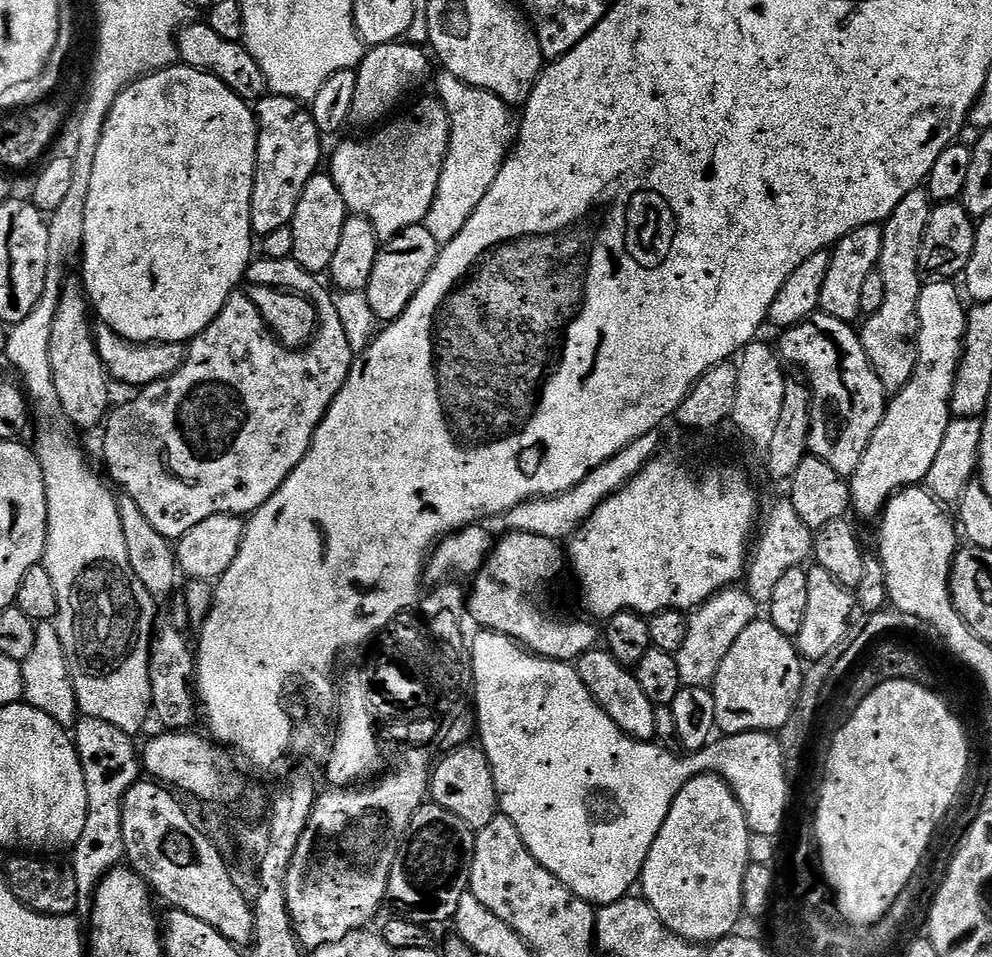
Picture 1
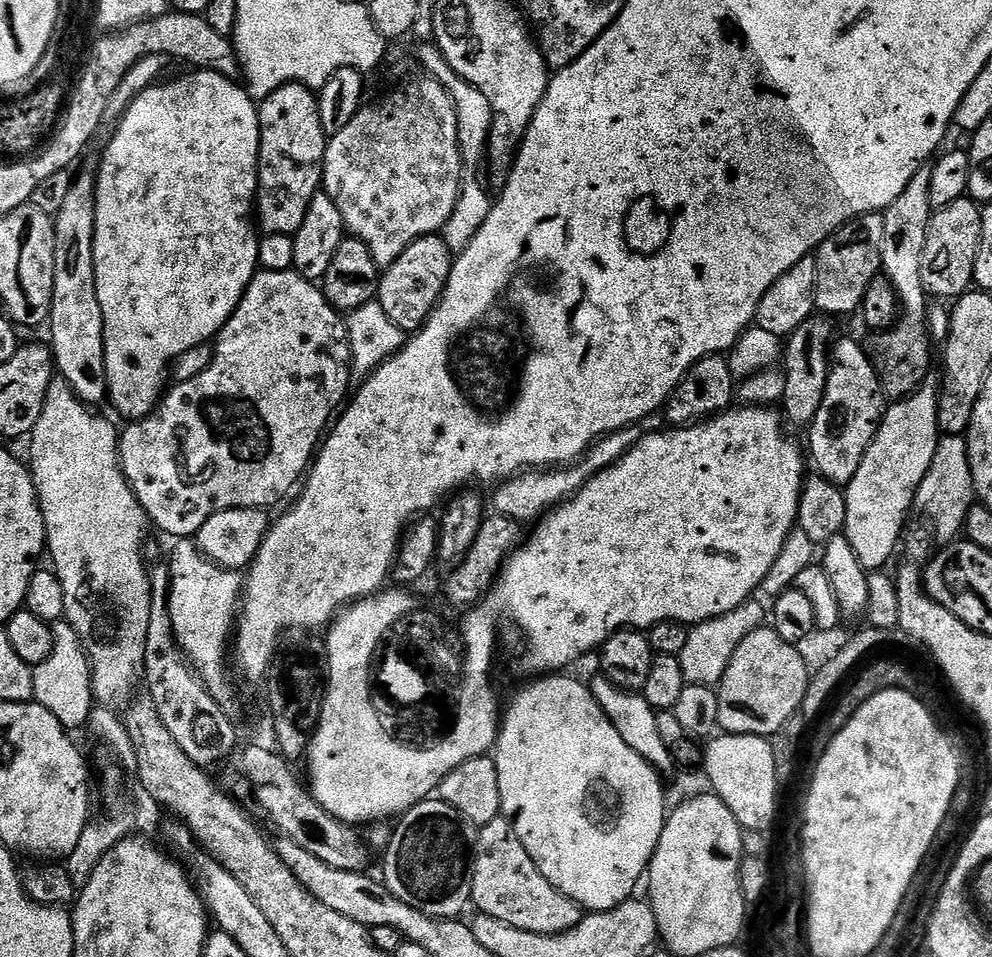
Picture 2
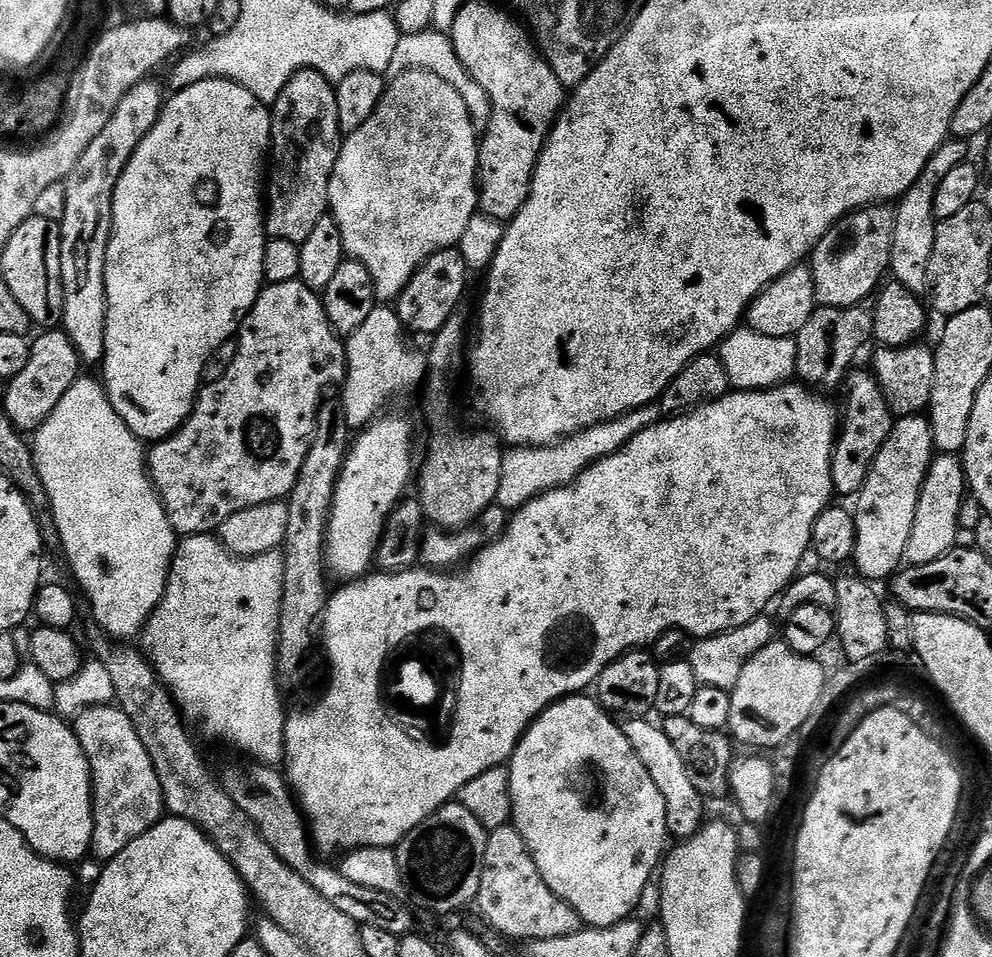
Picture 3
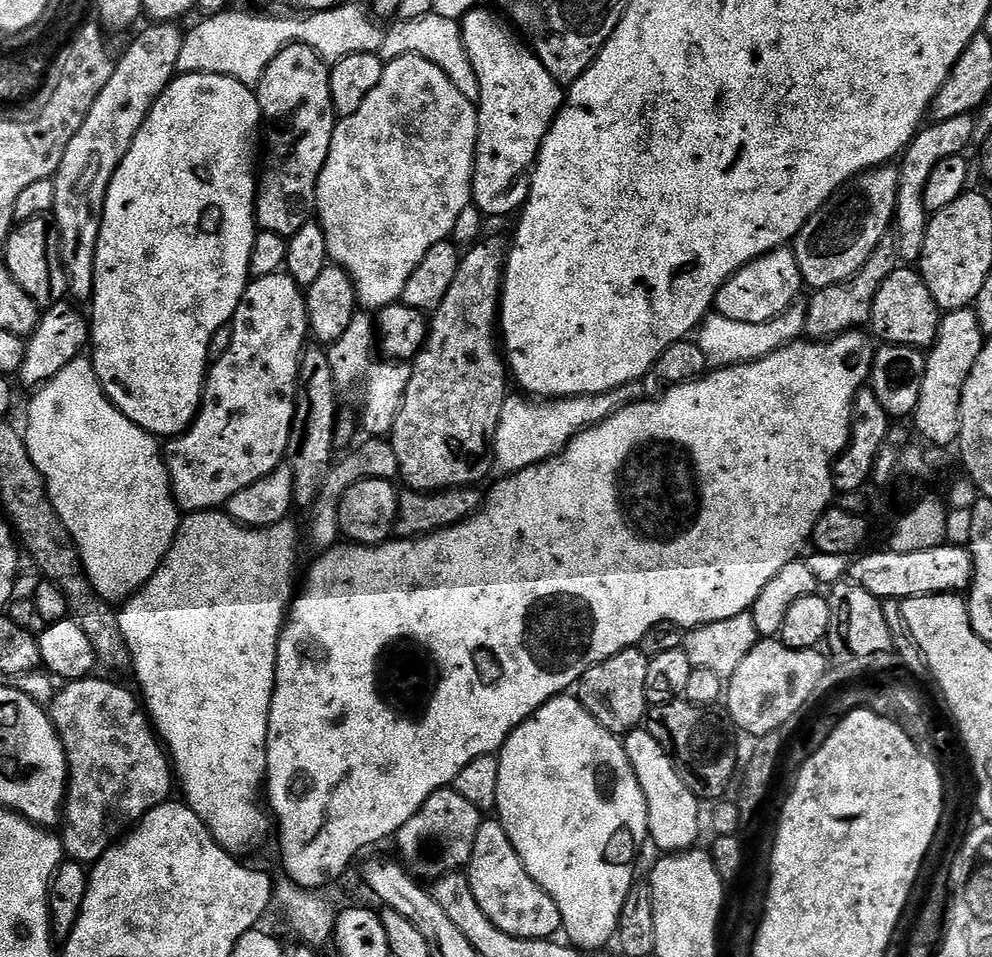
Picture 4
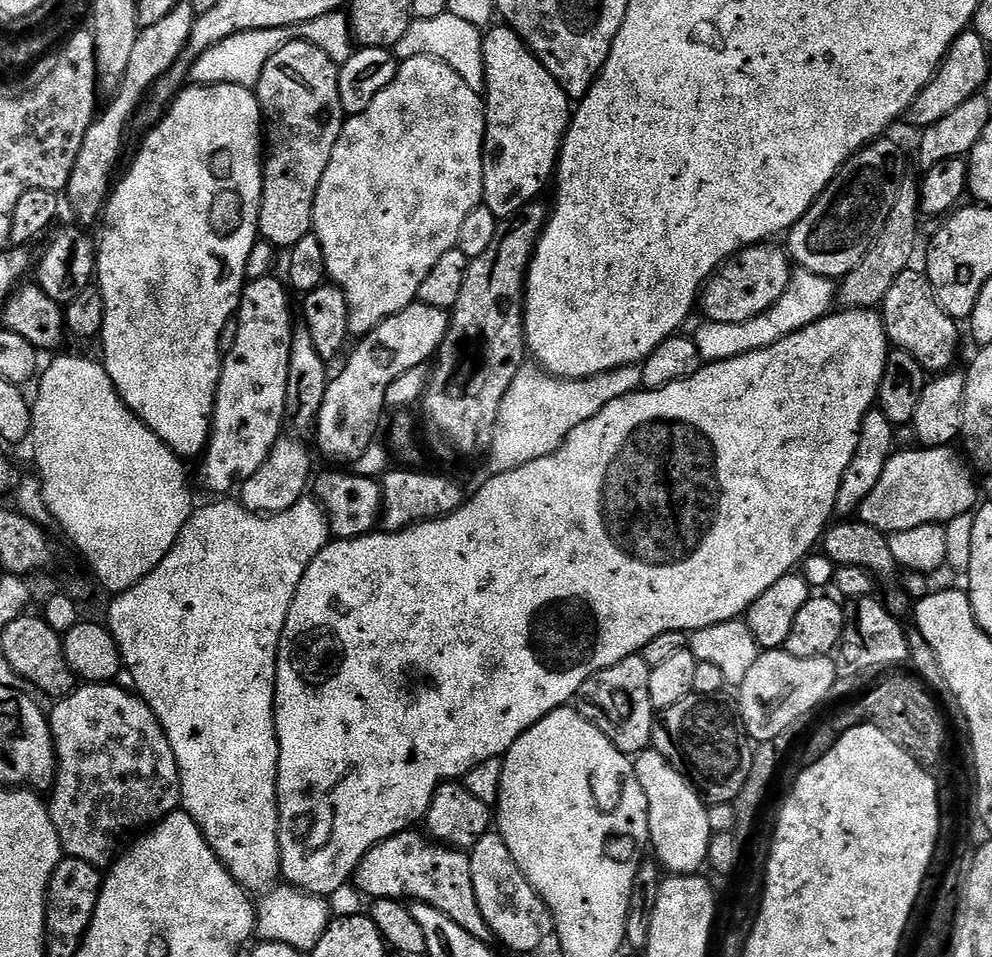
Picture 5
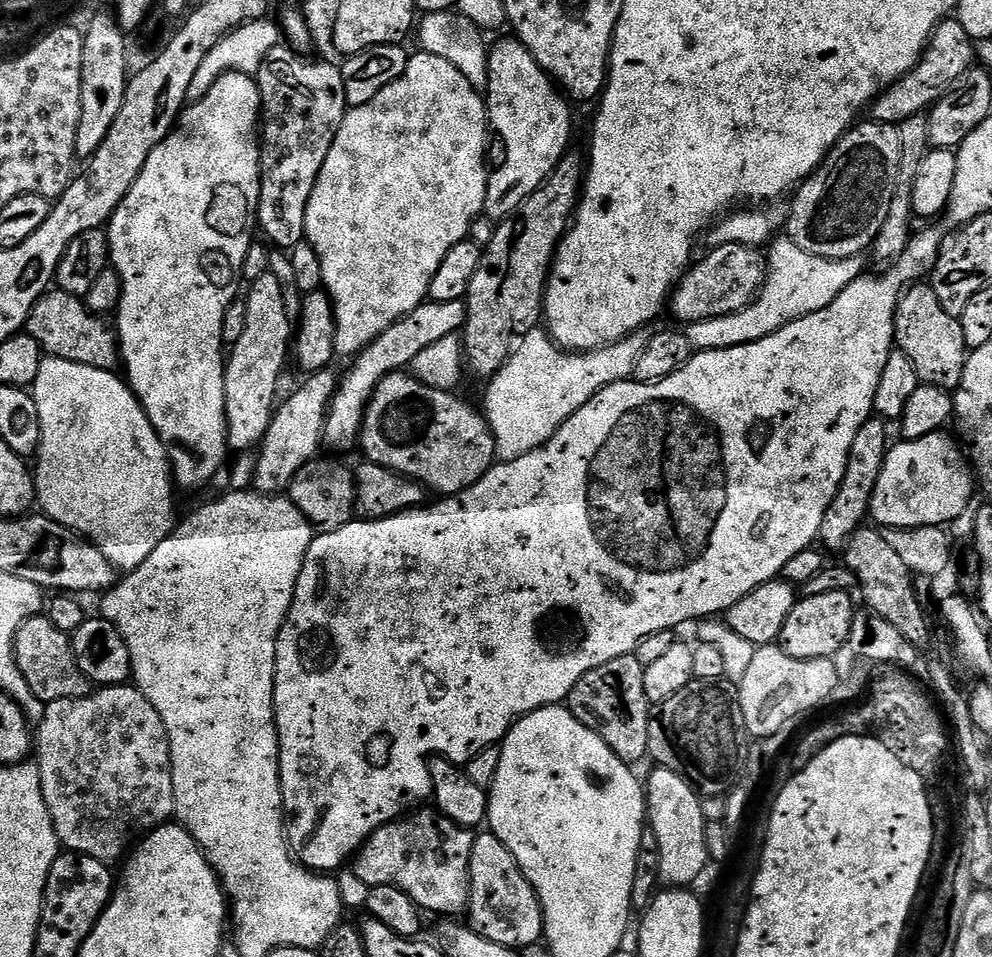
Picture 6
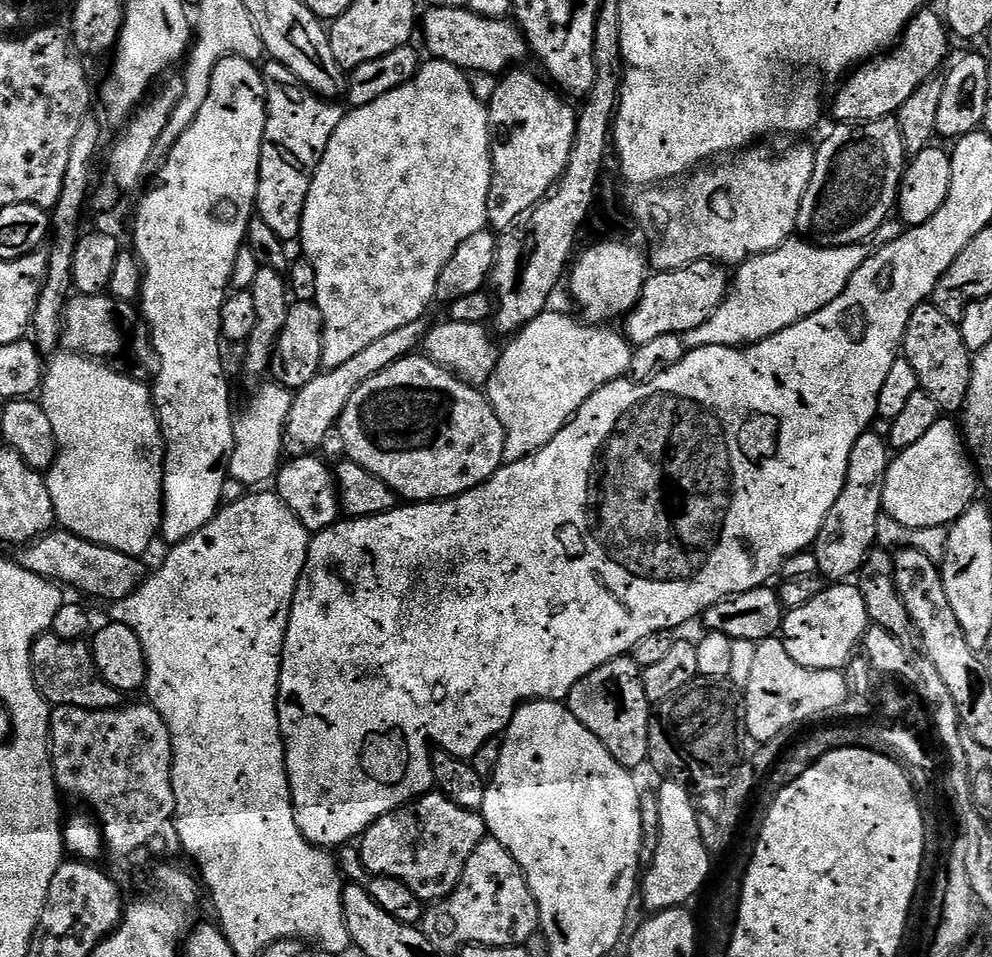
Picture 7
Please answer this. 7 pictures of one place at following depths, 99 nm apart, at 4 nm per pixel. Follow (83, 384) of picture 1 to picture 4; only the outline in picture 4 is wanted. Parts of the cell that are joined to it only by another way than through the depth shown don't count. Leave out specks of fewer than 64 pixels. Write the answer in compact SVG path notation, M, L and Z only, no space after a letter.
M152 22L145 32L135 33L136 41L124 52L124 57L115 61L110 82L94 98L94 106L90 114L86 114L86 122L82 122L82 130L74 134L73 141L66 148L66 158L62 158L62 166L56 171L54 183L54 223L60 237L60 258L64 261L64 269L68 275L68 290L73 301L91 301L94 290L94 258L98 246L98 234L104 217L106 194L110 190L110 182L124 161L124 155L130 150L138 130L152 113L156 100L166 91L169 84L176 79L179 55L182 54L185 33L180 32L180 24L176 22Z

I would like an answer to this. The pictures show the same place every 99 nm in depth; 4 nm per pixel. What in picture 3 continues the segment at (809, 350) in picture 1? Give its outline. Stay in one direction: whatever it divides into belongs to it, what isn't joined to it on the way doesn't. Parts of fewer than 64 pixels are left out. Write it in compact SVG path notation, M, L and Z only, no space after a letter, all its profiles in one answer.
M868 370L856 371L849 371L843 385L848 397L844 400L844 408L842 404L842 423L832 446L832 486L839 495L841 492L848 498L855 497L866 482L866 474L870 470L872 459L878 454L894 423L894 413L888 407L876 377Z

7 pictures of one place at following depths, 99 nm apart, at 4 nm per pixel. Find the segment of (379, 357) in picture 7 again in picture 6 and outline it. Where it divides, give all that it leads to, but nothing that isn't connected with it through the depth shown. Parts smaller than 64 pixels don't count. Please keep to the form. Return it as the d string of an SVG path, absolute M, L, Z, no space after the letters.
M332 370L323 372L314 372L307 377L308 380L288 401L281 403L279 407L273 411L272 421L264 435L263 444L259 445L258 457L256 458L256 477L254 488L257 492L265 494L284 494L294 482L294 478L298 474L298 470L302 470L302 466L306 466L314 459L317 459L316 452L322 448L324 440L324 423L328 417L328 407L332 401L332 396L336 393L338 387L338 376L332 373Z

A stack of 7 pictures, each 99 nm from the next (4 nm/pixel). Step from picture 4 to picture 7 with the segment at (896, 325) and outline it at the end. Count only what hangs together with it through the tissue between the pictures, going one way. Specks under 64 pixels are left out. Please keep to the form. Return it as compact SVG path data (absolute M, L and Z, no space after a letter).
M925 302L919 304L914 310L914 314L910 314L910 322L906 326L902 356L903 359L910 362L910 366L914 366L914 374L918 374L920 391L925 392L940 407L941 413L963 413L964 403L968 397L970 382L972 381L972 361L974 356L973 353L968 351L966 342L962 342L962 334L957 321L946 318L946 314L942 314L942 310L938 310L938 306L934 303Z

